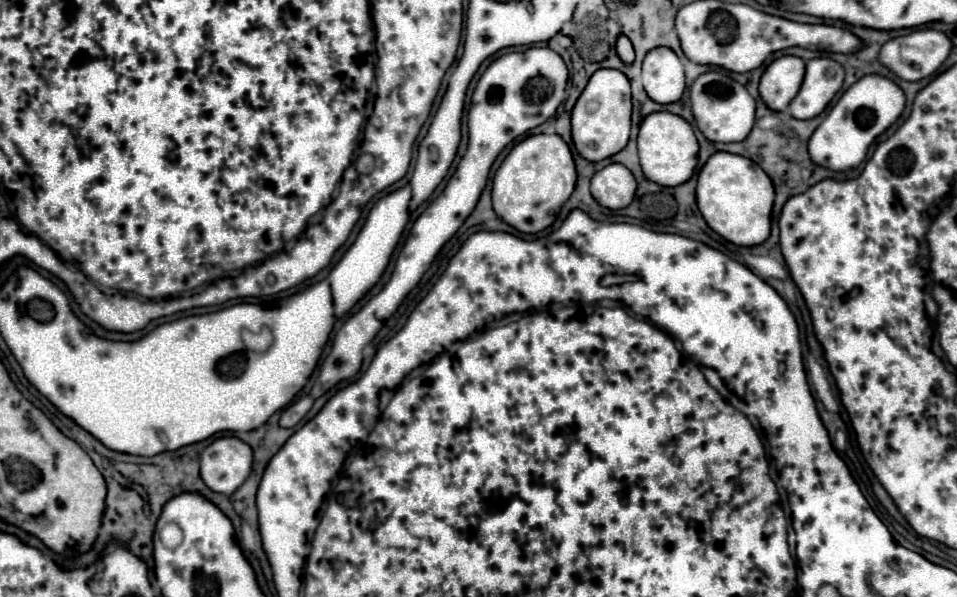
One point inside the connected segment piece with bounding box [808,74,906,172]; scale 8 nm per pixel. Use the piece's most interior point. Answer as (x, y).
(874, 103)

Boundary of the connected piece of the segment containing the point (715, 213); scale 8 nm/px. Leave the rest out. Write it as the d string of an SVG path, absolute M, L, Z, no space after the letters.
M730 152L712 154L698 174L696 202L706 224L736 246L756 246L770 236L774 186L766 172L744 156Z

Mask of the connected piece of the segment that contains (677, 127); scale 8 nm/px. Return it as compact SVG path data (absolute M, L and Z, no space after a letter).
M652 112L640 124L638 154L642 172L648 180L660 186L678 186L692 176L698 164L698 140L692 126L682 116L670 112Z

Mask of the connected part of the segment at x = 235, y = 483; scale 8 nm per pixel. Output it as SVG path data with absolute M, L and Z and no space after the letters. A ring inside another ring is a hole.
M240 438L214 440L200 456L200 474L206 486L220 494L234 494L252 470L252 448Z

